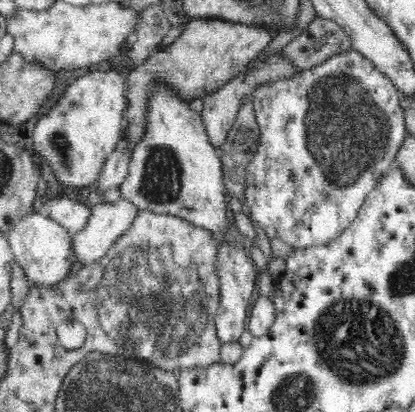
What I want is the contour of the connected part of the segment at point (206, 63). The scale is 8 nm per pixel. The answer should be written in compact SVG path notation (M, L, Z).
M193 18L184 28L184 31L172 44L161 46L156 52L145 58L144 62L134 66L134 70L128 72L127 77L127 111L125 112L125 126L123 127L123 142L129 150L143 140L148 130L148 114L151 109L152 90L163 86L174 94L176 99L184 103L192 100L200 100L220 90L222 86L236 78L238 74L247 70L247 64L252 62L266 46L276 37L273 29L257 29L255 26L243 26L220 19L196 19Z

